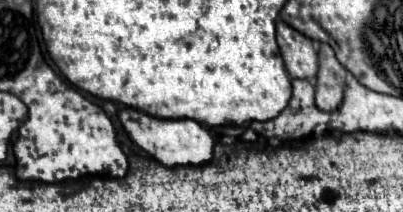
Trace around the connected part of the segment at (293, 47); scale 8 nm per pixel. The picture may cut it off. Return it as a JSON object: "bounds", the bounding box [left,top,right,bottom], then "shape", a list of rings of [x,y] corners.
{"bounds":[277,20,317,78],"shape":[[[283,20],[277,22],[277,44],[291,78],[313,78],[317,74],[317,50],[313,40],[297,32]]]}

